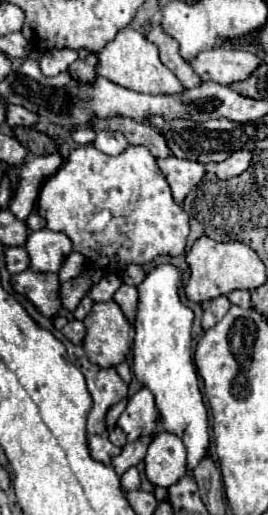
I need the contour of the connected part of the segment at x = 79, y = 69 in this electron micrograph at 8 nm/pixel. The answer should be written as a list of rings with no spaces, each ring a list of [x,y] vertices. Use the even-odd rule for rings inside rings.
[[[88,55],[86,61],[74,61],[70,65],[70,73],[74,73],[74,77],[82,77],[82,81],[90,81],[90,77],[96,75],[96,55]]]

